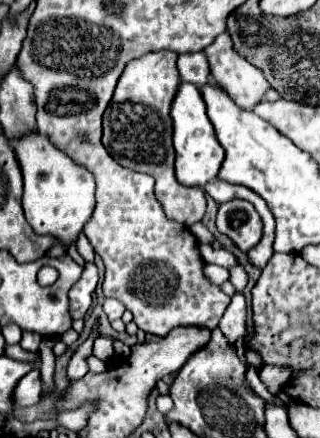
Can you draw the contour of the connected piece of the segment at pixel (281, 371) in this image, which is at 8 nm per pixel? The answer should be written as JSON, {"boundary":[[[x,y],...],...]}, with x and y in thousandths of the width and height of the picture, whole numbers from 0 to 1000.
{"boundary":[[[828,833],[809,852],[816,870],[853,902],[866,902],[878,886],[906,868],[909,856],[906,838],[859,833]]]}

